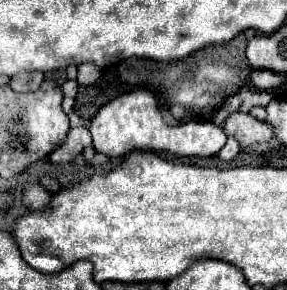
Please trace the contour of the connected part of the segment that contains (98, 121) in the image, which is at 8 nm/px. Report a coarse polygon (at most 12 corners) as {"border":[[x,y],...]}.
{"border":[[148,89],[106,103],[94,149],[212,157],[226,133],[210,121],[174,127]]}

